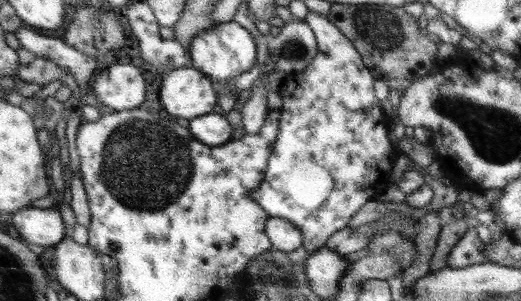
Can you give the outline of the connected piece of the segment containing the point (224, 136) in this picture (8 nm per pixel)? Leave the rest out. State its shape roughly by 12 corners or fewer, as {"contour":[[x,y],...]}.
{"contour":[[214,112],[190,120],[188,129],[208,146],[227,143],[227,118]]}

